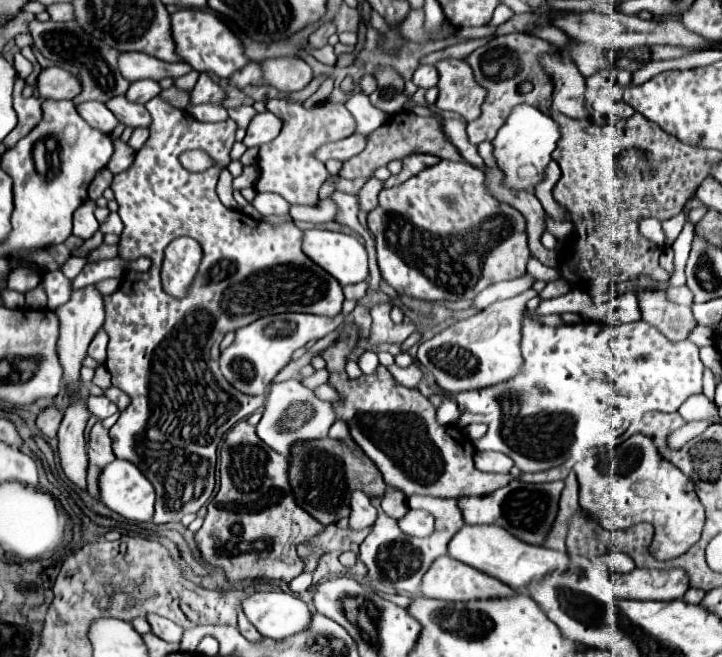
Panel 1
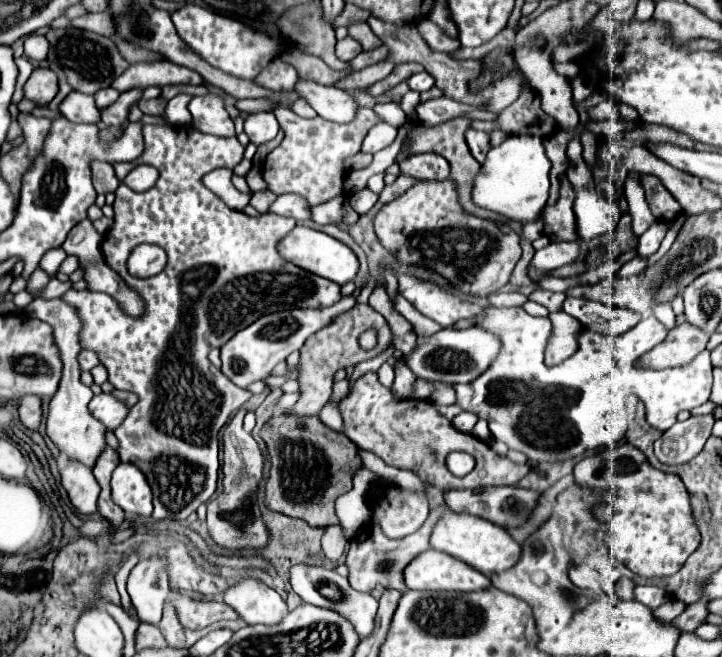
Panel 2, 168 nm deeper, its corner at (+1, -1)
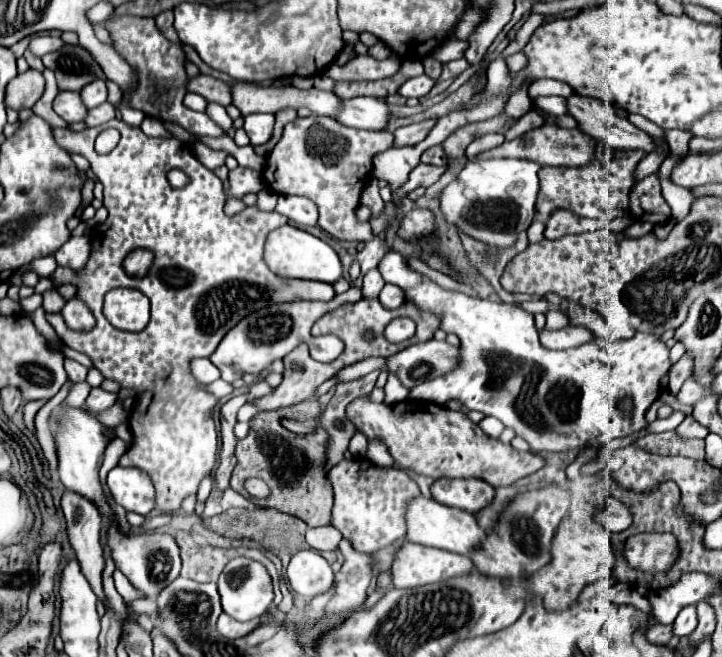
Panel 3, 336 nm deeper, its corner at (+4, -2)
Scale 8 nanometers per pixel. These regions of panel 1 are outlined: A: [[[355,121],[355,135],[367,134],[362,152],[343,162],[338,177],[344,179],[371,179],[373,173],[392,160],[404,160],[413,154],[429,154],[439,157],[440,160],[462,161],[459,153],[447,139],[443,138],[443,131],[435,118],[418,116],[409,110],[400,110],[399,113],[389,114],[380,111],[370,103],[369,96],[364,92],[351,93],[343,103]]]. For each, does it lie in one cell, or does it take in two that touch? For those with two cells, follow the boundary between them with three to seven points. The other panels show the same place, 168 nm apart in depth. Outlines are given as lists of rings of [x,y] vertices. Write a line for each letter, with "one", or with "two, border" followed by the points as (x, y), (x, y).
A: two, border (390, 116), (384, 123), (367, 134)

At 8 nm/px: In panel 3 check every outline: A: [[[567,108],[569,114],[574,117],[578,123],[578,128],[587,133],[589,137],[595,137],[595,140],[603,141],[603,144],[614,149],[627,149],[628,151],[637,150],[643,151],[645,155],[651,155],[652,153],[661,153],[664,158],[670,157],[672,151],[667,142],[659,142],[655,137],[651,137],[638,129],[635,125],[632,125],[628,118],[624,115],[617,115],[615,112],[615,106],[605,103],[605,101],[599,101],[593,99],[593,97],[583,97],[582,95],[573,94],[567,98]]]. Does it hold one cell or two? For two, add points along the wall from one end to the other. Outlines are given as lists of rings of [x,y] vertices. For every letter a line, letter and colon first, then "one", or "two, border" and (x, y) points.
A: one

